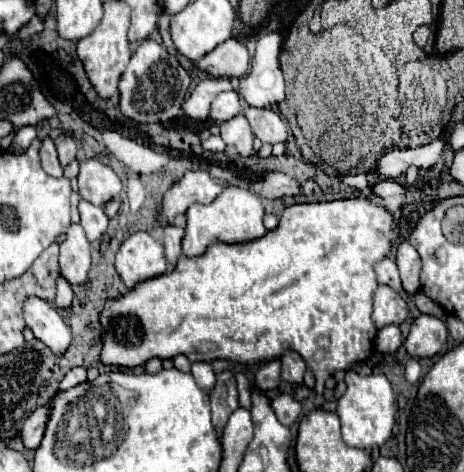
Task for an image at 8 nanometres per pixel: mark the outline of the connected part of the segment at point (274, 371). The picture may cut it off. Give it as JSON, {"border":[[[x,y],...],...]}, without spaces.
{"border":[[[271,360],[263,364],[255,374],[255,386],[259,390],[275,390],[279,386],[279,372],[281,372],[279,360]]]}

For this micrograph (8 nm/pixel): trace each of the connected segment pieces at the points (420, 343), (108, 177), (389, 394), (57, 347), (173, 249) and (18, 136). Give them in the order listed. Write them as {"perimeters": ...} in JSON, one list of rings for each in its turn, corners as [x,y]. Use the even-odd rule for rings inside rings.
{"perimeters":[[[[421,314],[411,324],[405,348],[413,358],[431,358],[443,348],[445,340],[447,340],[445,322],[435,316]]],[[[91,158],[81,162],[79,172],[79,194],[83,200],[89,200],[91,204],[105,204],[119,196],[121,192],[121,180],[117,174],[103,162]]],[[[353,370],[345,376],[347,390],[337,402],[337,414],[341,418],[341,434],[347,446],[355,448],[381,448],[385,442],[391,440],[393,426],[395,426],[395,394],[385,378],[385,374],[369,374],[361,376]]],[[[35,296],[25,298],[23,318],[27,322],[27,328],[31,328],[31,332],[35,334],[35,338],[45,342],[53,352],[61,354],[67,350],[71,342],[69,326],[63,320],[63,316],[49,306],[49,302]]],[[[167,226],[165,230],[165,238],[163,238],[163,244],[165,244],[165,256],[167,256],[167,264],[169,268],[173,268],[179,260],[179,256],[183,254],[181,252],[181,240],[185,236],[185,230],[179,228],[179,226]]],[[[21,126],[15,130],[15,136],[13,136],[13,142],[19,150],[25,150],[33,140],[37,138],[37,128],[35,126]]]]}

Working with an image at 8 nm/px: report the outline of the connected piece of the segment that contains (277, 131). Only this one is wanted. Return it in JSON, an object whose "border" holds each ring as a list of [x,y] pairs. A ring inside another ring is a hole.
{"border":[[[247,106],[243,110],[243,114],[249,120],[253,134],[261,142],[277,144],[277,142],[285,142],[287,140],[287,124],[281,120],[279,112],[275,112],[273,108]]]}

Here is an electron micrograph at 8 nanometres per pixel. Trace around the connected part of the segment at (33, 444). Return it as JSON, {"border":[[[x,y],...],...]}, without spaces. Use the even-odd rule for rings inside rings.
{"border":[[[41,406],[37,408],[25,422],[21,428],[21,440],[25,444],[25,448],[35,450],[43,438],[45,432],[45,424],[47,424],[47,416],[49,416],[49,406]]]}

